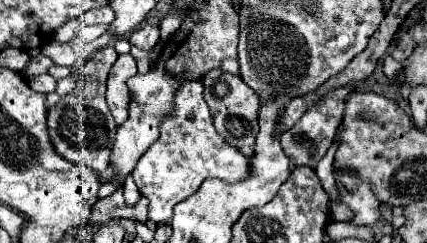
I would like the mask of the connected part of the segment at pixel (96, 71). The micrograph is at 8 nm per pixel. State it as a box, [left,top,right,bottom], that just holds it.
[47,45,117,173]

